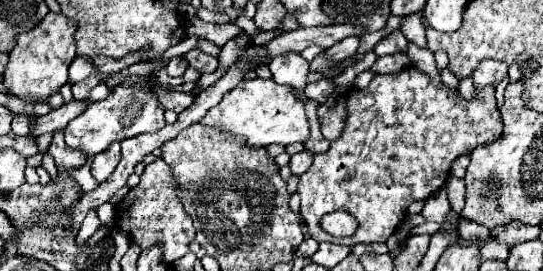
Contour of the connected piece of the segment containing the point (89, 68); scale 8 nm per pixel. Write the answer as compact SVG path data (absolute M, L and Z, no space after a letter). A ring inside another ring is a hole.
M78 56L72 64L70 64L70 78L78 78L78 80L70 80L72 84L74 82L80 82L80 80L84 80L86 76L90 76L90 74L94 74L94 76L98 76L100 80L104 78L104 74L100 74L100 72L96 72L94 70L94 66L92 66L92 62L90 62L89 57L82 57Z

